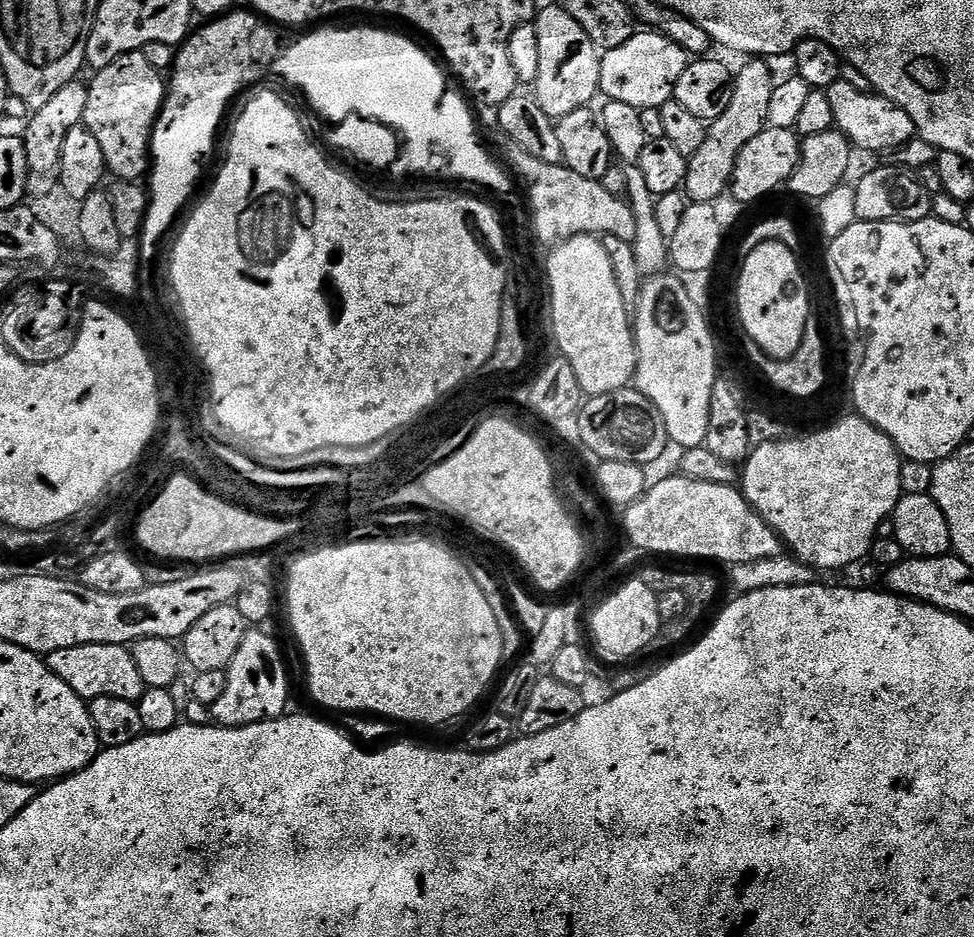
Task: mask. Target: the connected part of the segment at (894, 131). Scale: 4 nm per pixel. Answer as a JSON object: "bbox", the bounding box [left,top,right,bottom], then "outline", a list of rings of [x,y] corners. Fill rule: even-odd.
{"bbox":[826,79,917,154],"outline":[[[842,79],[826,89],[830,107],[834,114],[835,131],[841,132],[853,149],[864,152],[885,152],[891,154],[910,142],[917,135],[914,122],[902,106],[890,102],[884,96],[873,93],[859,93],[857,87],[850,86]]]}

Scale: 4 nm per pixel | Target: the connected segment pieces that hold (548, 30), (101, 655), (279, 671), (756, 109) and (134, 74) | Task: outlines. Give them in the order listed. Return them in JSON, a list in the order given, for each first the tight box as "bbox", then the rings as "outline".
[{"bbox":[534,2,602,122],"outline":[[[552,2],[549,8],[541,7],[534,17],[538,34],[538,78],[534,85],[534,95],[538,106],[553,122],[561,120],[566,114],[579,108],[587,108],[592,99],[600,92],[600,75],[602,66],[600,48],[594,46],[590,34],[560,8],[559,3]]]},{"bbox":[47,644,144,702],"outline":[[[87,644],[86,646],[70,646],[66,650],[54,650],[47,653],[48,669],[74,694],[84,701],[91,702],[103,696],[126,698],[133,702],[142,698],[144,683],[142,673],[138,670],[138,662],[134,662],[131,651],[123,644]]]},{"bbox":[212,630,290,728],"outline":[[[249,630],[242,638],[240,652],[234,654],[234,662],[226,669],[228,681],[222,698],[212,704],[212,720],[222,728],[241,728],[263,720],[277,720],[288,708],[288,679],[290,673],[284,665],[285,653],[280,644],[264,630]]]},{"bbox":[683,58,778,204],"outline":[[[752,58],[735,73],[732,82],[730,106],[726,106],[722,118],[708,124],[706,142],[698,149],[698,154],[688,157],[688,169],[684,179],[683,191],[687,192],[689,201],[698,204],[710,204],[719,201],[719,196],[729,191],[732,183],[734,166],[738,162],[738,154],[742,154],[742,146],[758,138],[762,130],[768,127],[770,114],[770,98],[774,95],[778,80],[772,77],[772,68],[767,59]]]},{"bbox":[84,51,166,181],"outline":[[[143,51],[131,52],[114,62],[110,66],[99,69],[96,76],[88,84],[88,98],[86,100],[86,114],[84,127],[90,129],[98,142],[102,142],[102,154],[106,158],[106,169],[113,172],[116,180],[139,181],[140,175],[147,173],[150,168],[150,153],[152,150],[152,132],[156,129],[156,120],[160,117],[160,109],[164,107],[166,95],[166,80],[150,62],[146,62]]]}]

